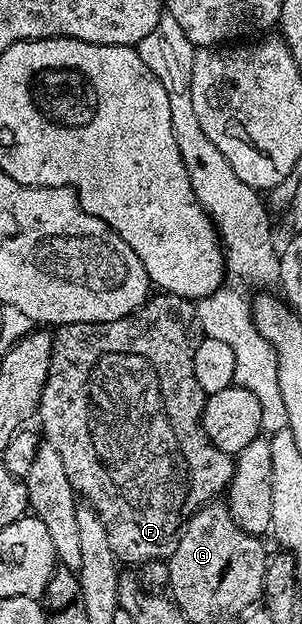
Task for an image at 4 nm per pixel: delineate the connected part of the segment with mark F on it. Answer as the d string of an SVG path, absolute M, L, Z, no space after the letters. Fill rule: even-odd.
M155 293L143 306L117 321L65 323L54 332L53 338L55 344L53 345L49 377L45 383L45 389L41 393L37 412L37 423L43 426L42 434L45 436L46 442L51 443L53 449L57 449L57 454L61 457L61 462L65 464L65 473L69 477L76 496L83 498L84 495L87 498L84 500L101 517L101 521L109 533L109 545L116 560L122 561L124 564L127 562L146 565L170 559L172 553L177 549L177 541L180 531L183 530L183 524L200 507L205 507L216 497L222 496L231 486L231 479L235 473L235 459L214 447L203 428L203 406L207 403L208 395L201 389L201 385L197 385L197 377L193 373L193 357L197 353L197 345L201 338L195 303L185 297Z

